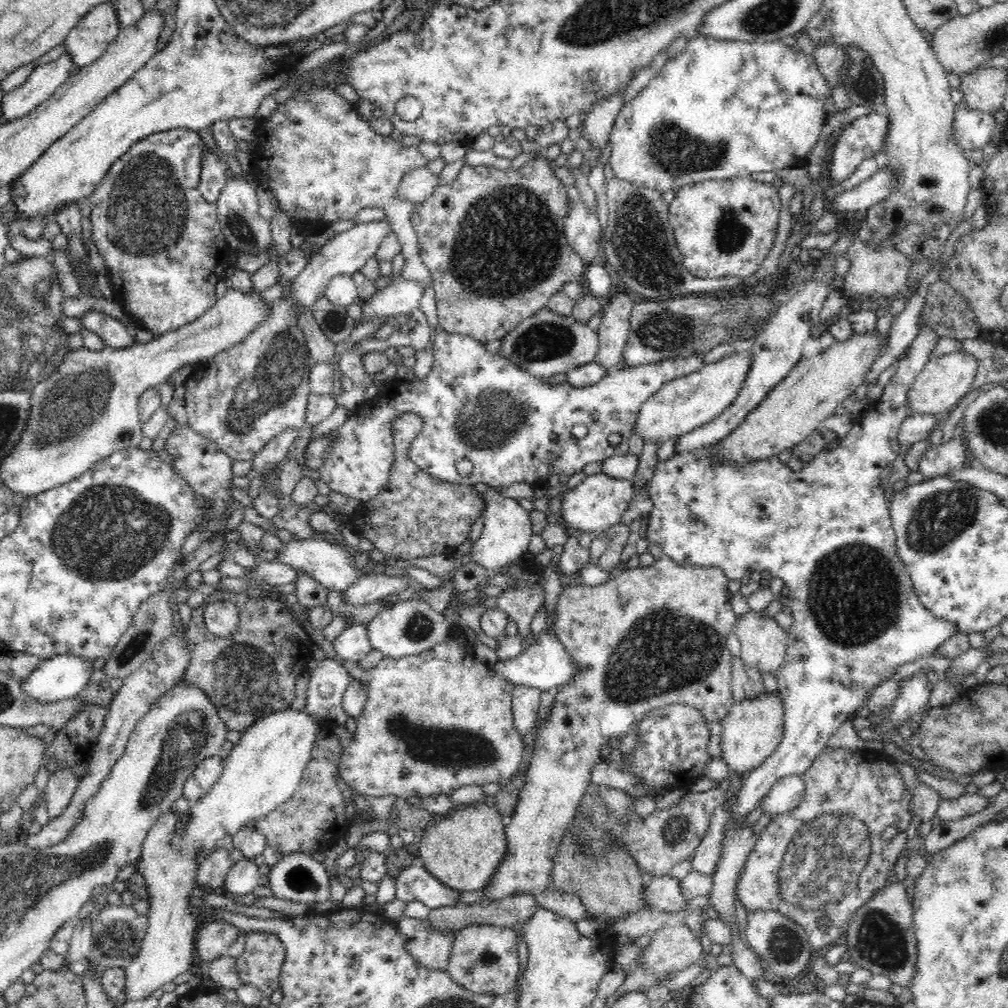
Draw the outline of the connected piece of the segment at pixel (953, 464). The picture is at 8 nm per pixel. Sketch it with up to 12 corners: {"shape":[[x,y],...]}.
{"shape":[[953,440],[928,450],[920,460],[924,480],[966,465],[966,442]]}

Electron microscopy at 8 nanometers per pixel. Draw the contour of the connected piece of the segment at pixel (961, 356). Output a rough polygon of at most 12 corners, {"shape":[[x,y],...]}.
{"shape":[[931,358],[908,392],[916,415],[952,410],[973,389],[978,360]]}

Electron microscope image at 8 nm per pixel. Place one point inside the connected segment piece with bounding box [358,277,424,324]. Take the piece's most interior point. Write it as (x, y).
(402, 296)

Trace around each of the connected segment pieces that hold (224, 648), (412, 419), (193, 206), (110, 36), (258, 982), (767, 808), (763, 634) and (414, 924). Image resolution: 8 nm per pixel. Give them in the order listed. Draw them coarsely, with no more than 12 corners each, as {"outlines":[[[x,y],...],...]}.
{"outlines":[[[216,594],[236,634],[184,632],[184,682],[229,730],[290,708],[315,642],[282,600]],[[392,420],[384,490],[348,520],[387,557],[453,555],[486,502],[423,472],[423,426]],[[198,131],[154,132],[91,206],[114,300],[156,337],[231,266]],[[114,2],[84,16],[63,44],[82,68],[101,57],[121,27]],[[250,932],[235,960],[243,984],[266,998],[279,987],[283,943]],[[802,775],[784,776],[758,807],[774,817],[804,800]],[[750,609],[734,632],[741,659],[760,673],[784,662],[788,631]],[[403,917],[396,925],[416,963],[446,971],[454,931]]]}

